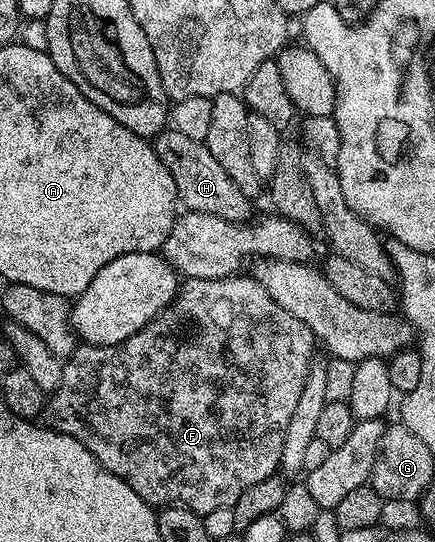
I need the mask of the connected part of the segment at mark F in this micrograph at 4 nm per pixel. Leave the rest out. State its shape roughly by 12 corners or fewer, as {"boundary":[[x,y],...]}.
{"boundary":[[252,276],[188,278],[48,394],[154,507],[281,468],[315,338]]}

